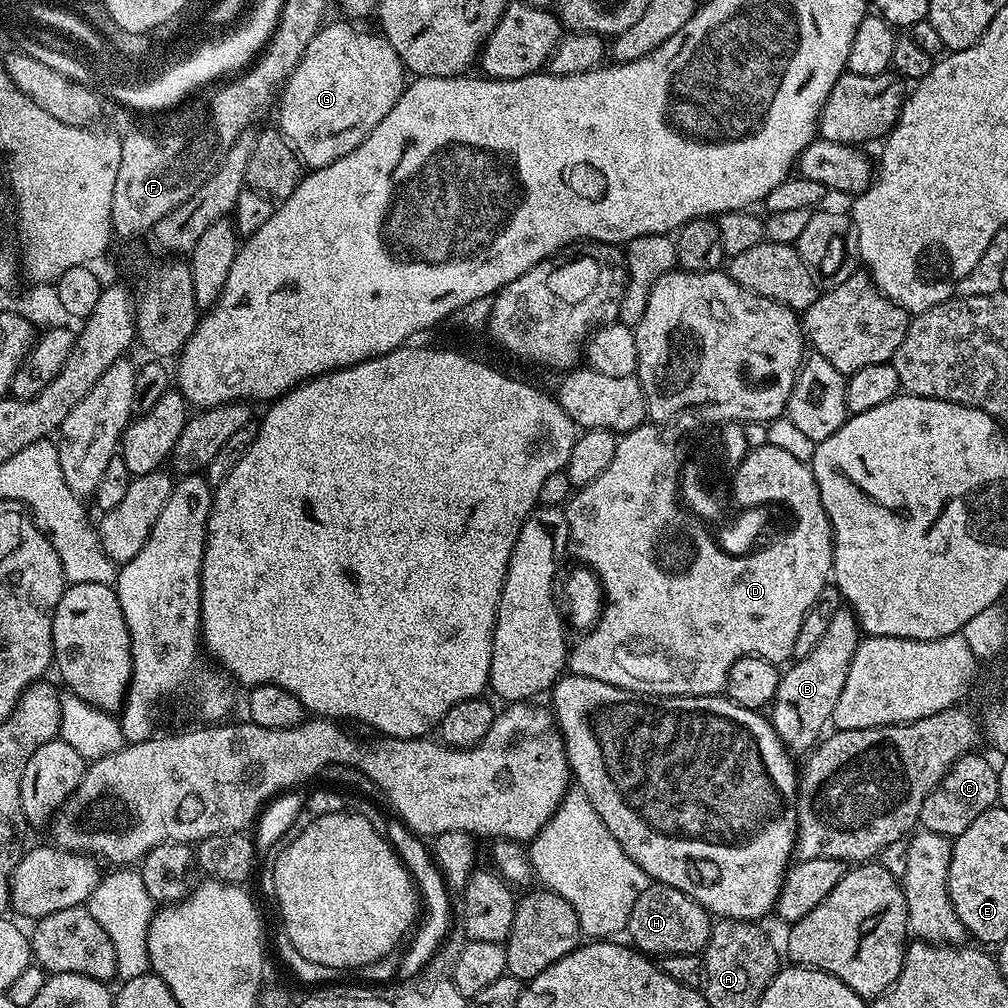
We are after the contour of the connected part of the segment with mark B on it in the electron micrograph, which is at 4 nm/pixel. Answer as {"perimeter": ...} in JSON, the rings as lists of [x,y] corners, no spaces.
{"perimeter":[[[841,606],[837,608],[834,618],[830,618],[830,626],[822,634],[818,646],[781,671],[776,699],[770,705],[770,719],[772,729],[780,735],[789,752],[807,753],[816,747],[825,731],[823,728],[829,727],[834,706],[838,706],[838,694],[842,694],[842,686],[846,686],[846,674],[850,674],[850,662],[854,662],[854,650],[861,639],[855,612]]]}

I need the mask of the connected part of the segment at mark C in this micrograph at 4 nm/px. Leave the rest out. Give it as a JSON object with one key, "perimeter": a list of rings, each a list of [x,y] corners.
{"perimeter":[[[969,754],[958,758],[954,766],[944,775],[941,782],[931,794],[922,802],[919,827],[926,832],[942,834],[949,838],[955,838],[978,818],[986,810],[997,807],[998,804],[998,778],[997,769],[984,756]]]}

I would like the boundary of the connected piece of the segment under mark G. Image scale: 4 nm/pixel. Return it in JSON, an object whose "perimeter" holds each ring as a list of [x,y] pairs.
{"perimeter":[[[328,22],[321,27],[310,46],[306,46],[298,66],[288,75],[278,96],[278,127],[288,143],[296,149],[301,165],[309,169],[325,168],[330,166],[330,162],[338,162],[338,158],[350,154],[350,150],[360,145],[370,134],[370,130],[374,130],[374,126],[378,126],[378,122],[382,122],[382,118],[386,118],[386,114],[394,110],[394,102],[398,102],[406,87],[404,63],[383,34],[363,32],[360,29],[363,27],[352,22],[339,23]]]}

